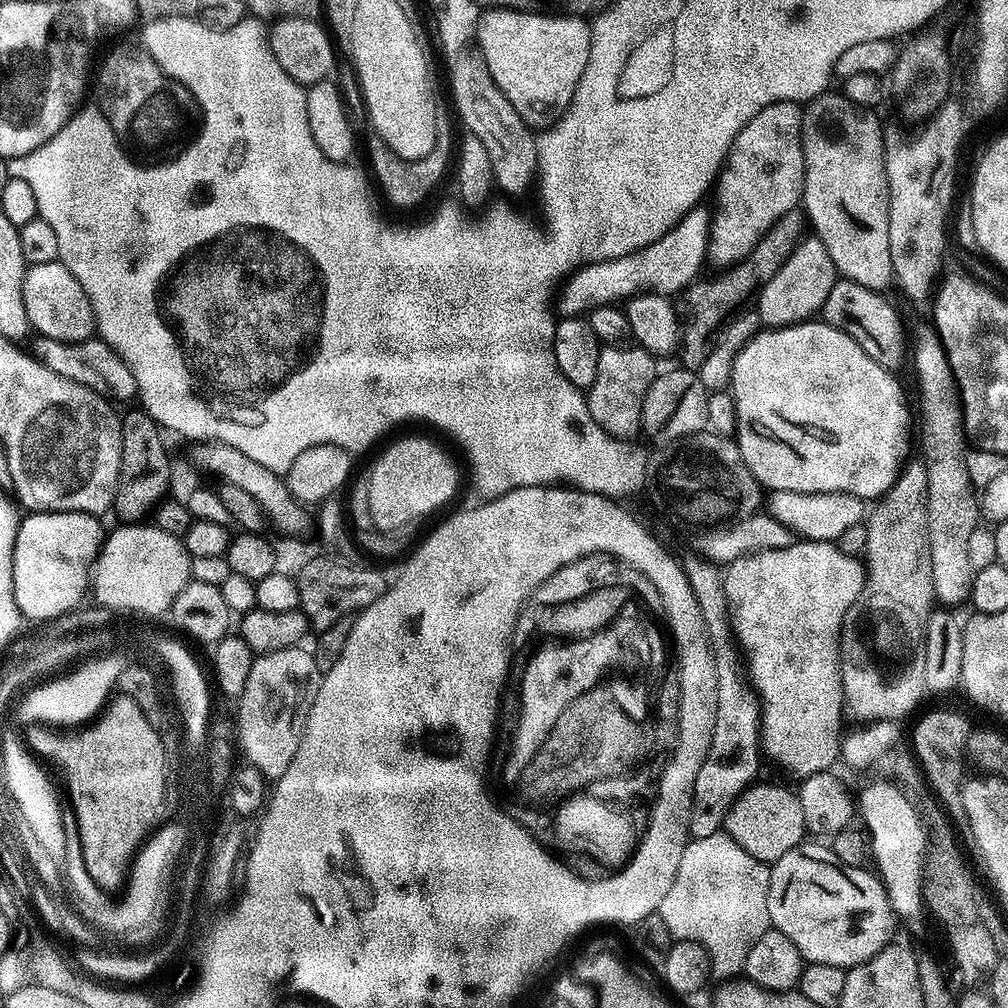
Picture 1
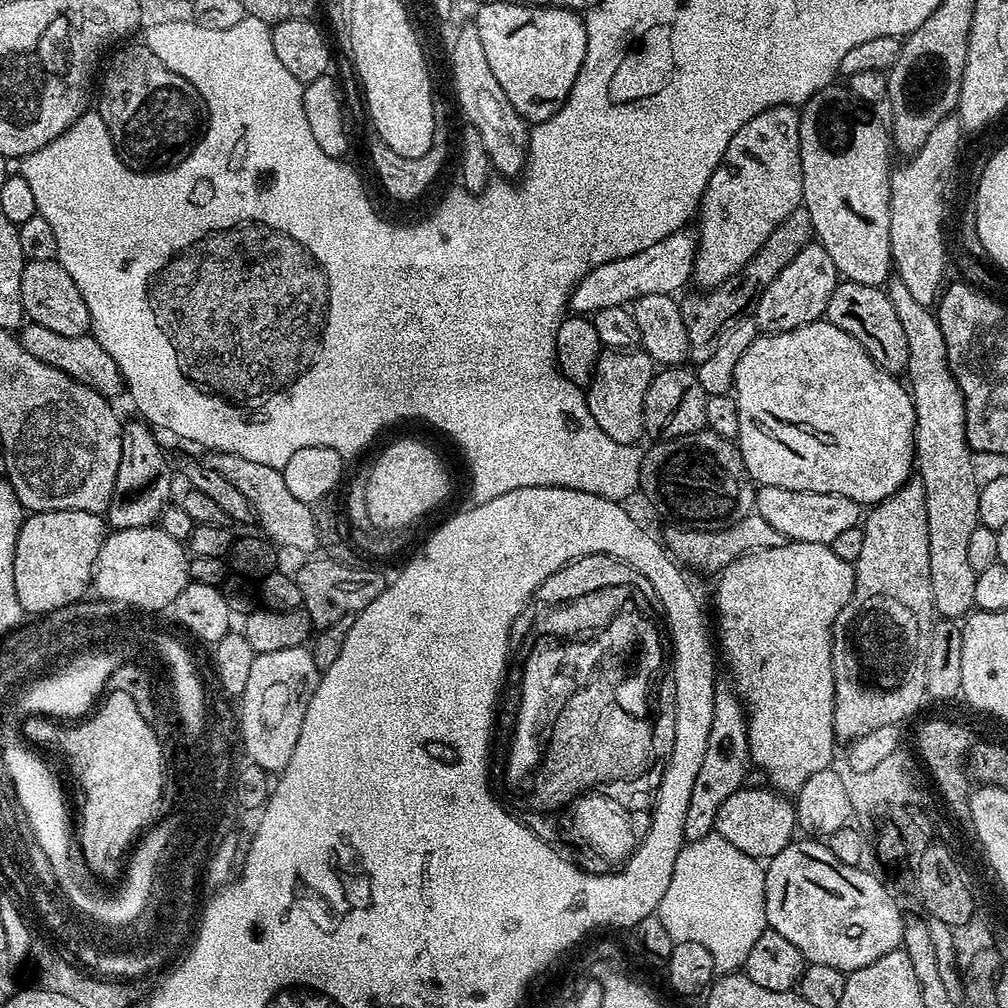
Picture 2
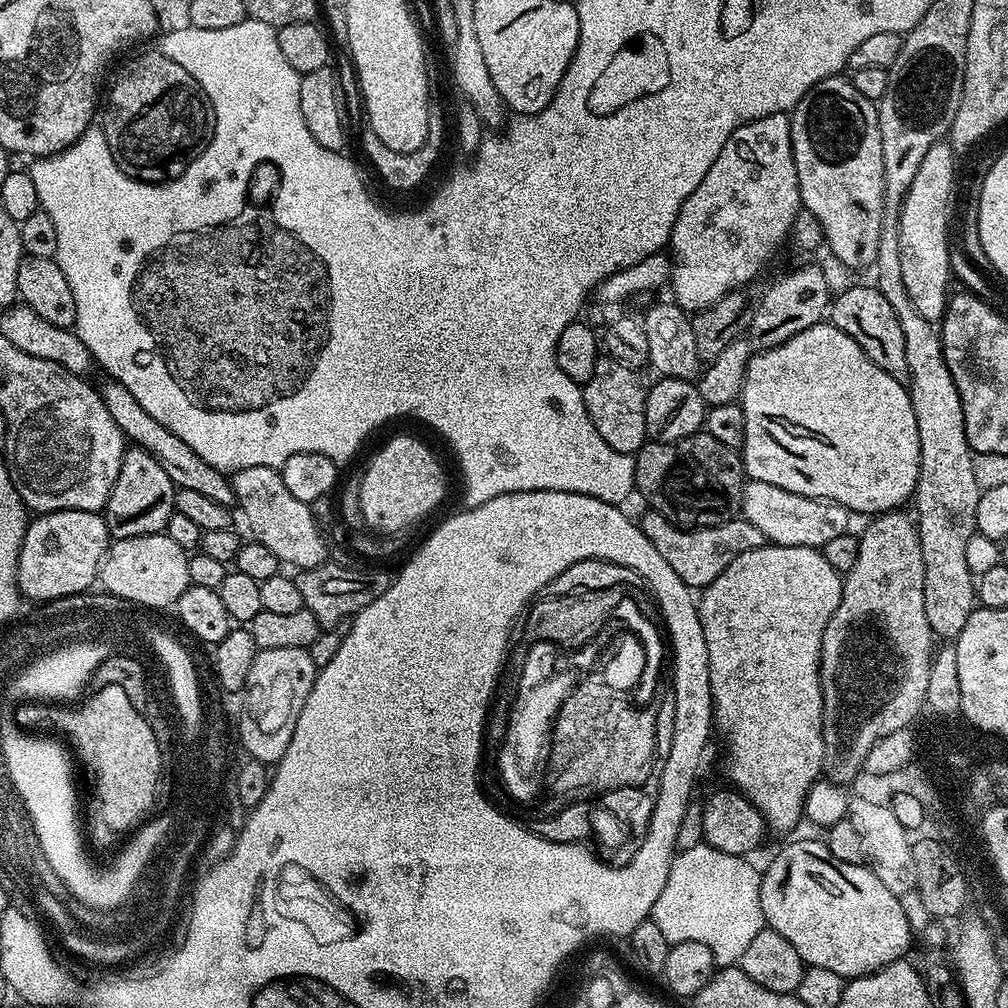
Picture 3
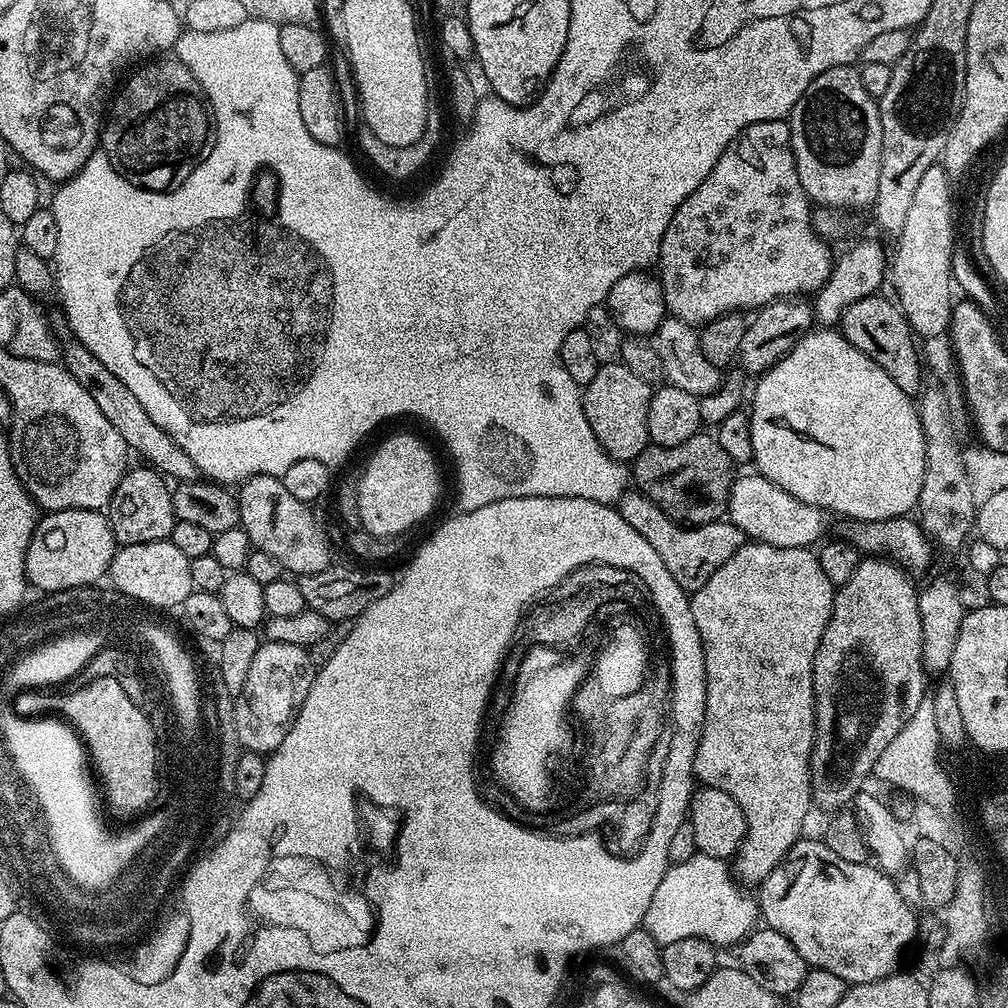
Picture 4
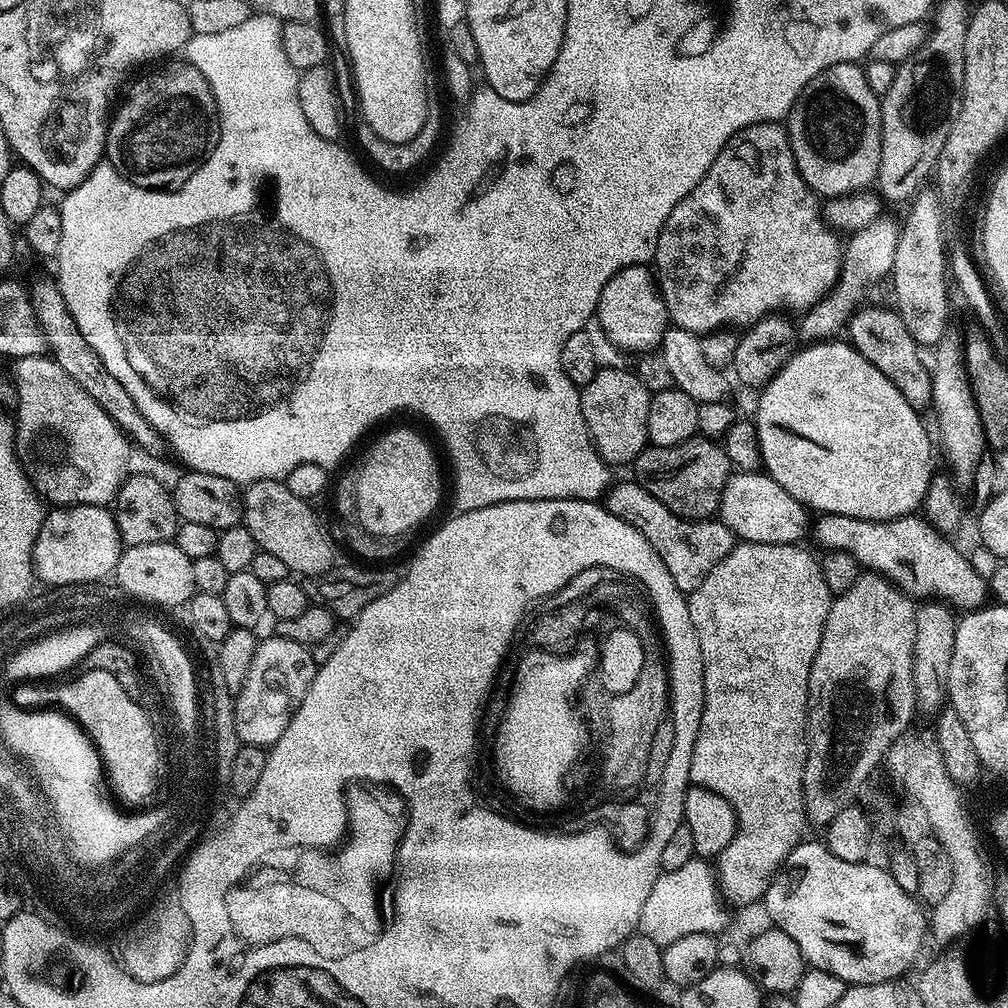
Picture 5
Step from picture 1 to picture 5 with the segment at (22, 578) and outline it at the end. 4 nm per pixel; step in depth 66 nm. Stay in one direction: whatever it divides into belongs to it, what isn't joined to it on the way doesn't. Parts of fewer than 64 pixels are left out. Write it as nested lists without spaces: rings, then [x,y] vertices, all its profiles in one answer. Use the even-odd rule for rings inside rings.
[[[98,504],[56,506],[45,515],[32,551],[32,566],[37,577],[48,584],[95,584],[111,577],[120,560],[122,543],[115,515]]]

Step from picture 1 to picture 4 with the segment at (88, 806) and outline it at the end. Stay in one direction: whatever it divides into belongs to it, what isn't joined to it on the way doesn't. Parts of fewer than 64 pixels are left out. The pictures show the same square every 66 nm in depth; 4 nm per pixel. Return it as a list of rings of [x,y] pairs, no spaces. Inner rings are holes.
[[[100,680],[76,696],[58,697],[58,710],[65,720],[76,720],[78,734],[87,737],[85,749],[87,755],[100,764],[104,772],[104,784],[108,784],[108,796],[112,796],[120,808],[140,808],[144,800],[152,797],[154,772],[152,771],[152,732],[144,724],[144,716],[128,704],[128,696],[112,684],[112,680]]]

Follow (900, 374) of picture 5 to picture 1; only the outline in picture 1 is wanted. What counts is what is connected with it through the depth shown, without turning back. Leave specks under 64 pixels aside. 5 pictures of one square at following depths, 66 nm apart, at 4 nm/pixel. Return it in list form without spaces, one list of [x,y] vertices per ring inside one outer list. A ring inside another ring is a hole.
[[[840,278],[826,298],[822,320],[831,328],[840,328],[854,338],[854,342],[858,342],[858,346],[862,346],[862,350],[866,350],[866,354],[878,362],[878,366],[897,370],[904,364],[904,324],[888,298],[874,290],[866,290],[866,286],[858,286],[858,282]]]

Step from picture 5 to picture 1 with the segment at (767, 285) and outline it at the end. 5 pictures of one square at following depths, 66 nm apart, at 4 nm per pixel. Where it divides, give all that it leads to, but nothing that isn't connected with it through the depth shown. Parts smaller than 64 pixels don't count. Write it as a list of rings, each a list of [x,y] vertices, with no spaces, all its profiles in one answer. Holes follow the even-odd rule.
[[[779,100],[754,114],[750,122],[742,126],[736,136],[726,159],[727,167],[718,178],[720,194],[718,204],[714,207],[712,234],[708,242],[707,259],[716,266],[736,264],[754,250],[754,246],[774,226],[778,218],[787,212],[797,211],[804,195],[804,146],[802,126],[804,125],[804,108],[794,100]]]

